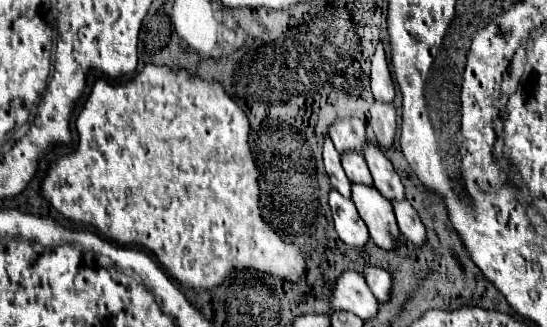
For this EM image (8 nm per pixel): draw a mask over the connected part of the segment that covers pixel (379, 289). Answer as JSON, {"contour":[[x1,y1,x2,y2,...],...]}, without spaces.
{"contour":[[370,266,364,270,364,278,372,290,372,294,384,304,390,300,390,294,392,294,392,276,382,270,382,268,376,268,376,266]]}

